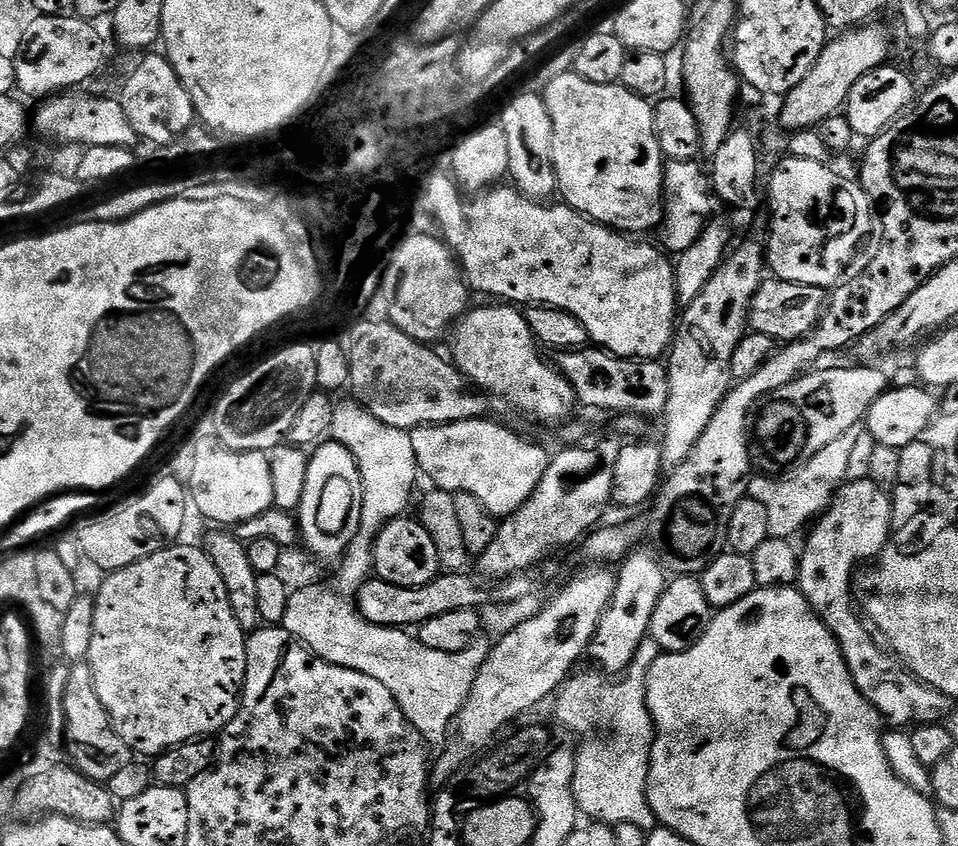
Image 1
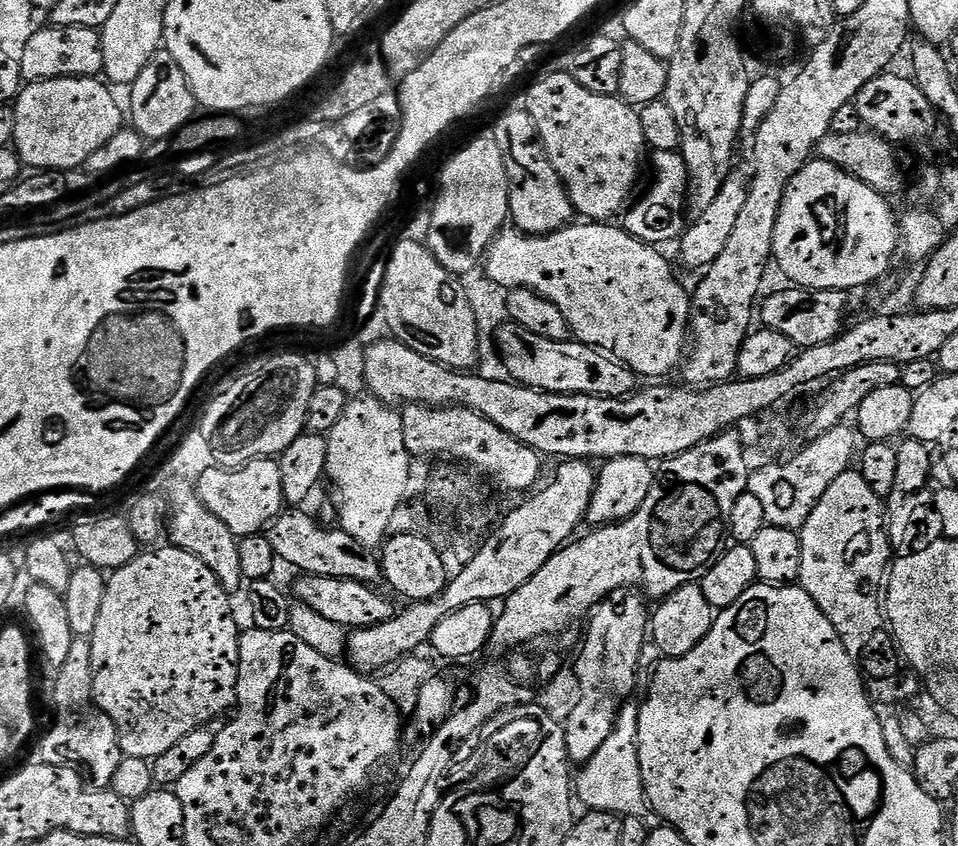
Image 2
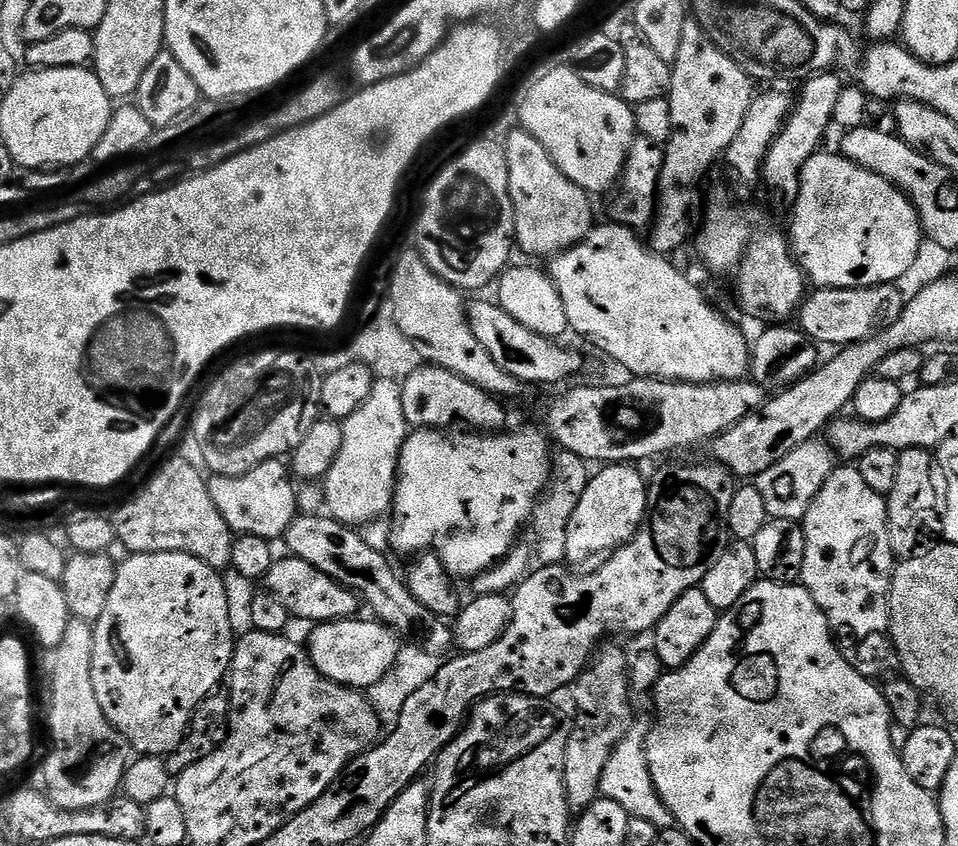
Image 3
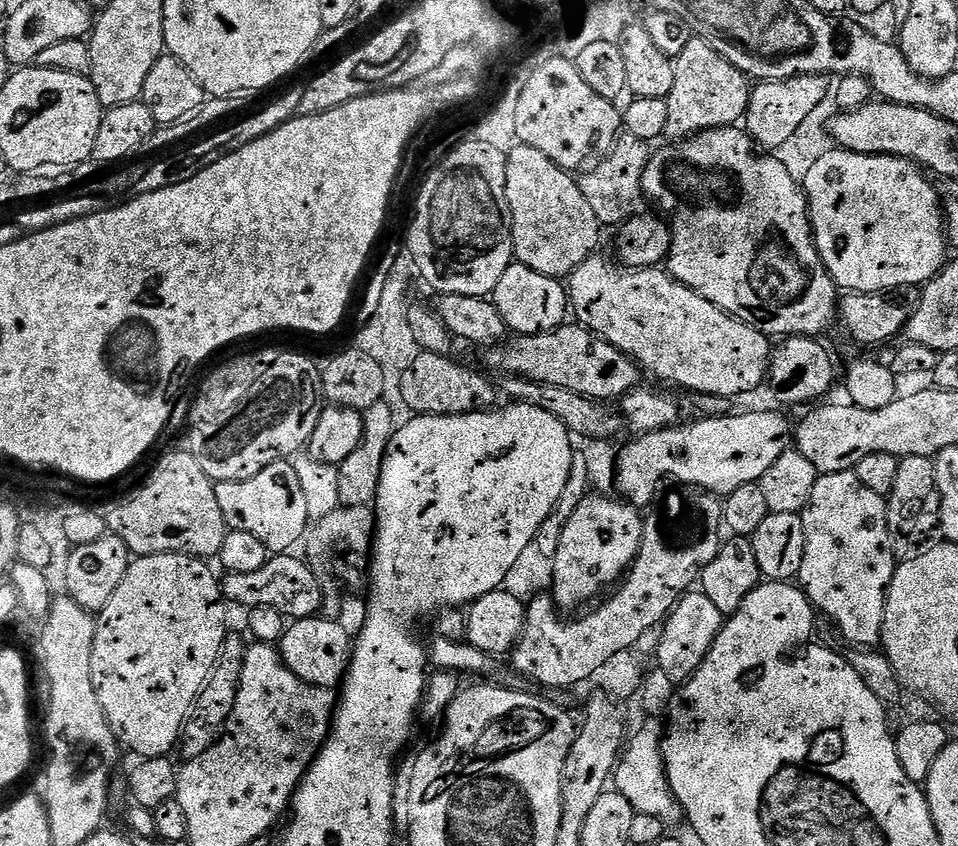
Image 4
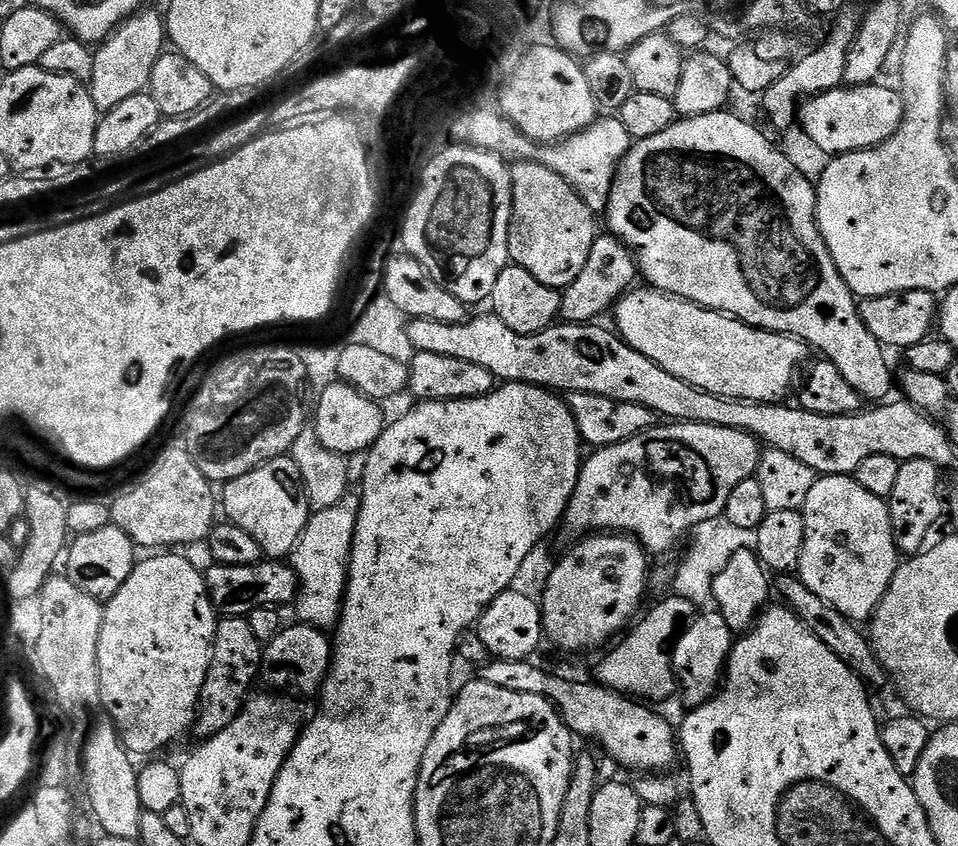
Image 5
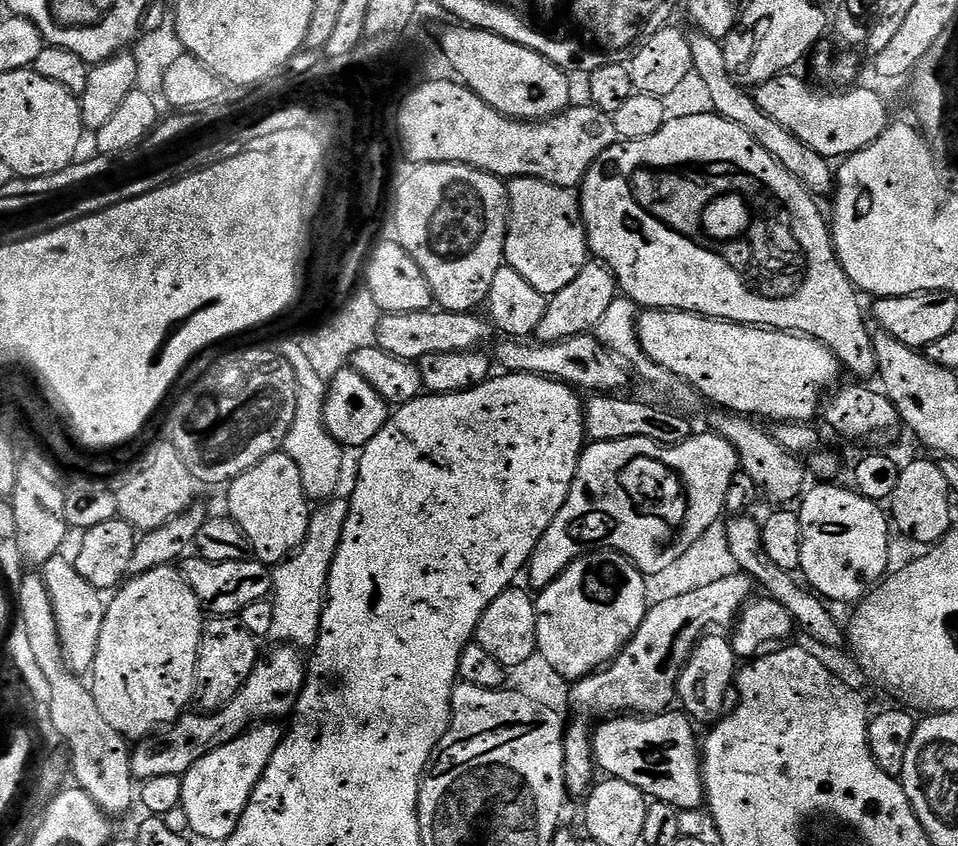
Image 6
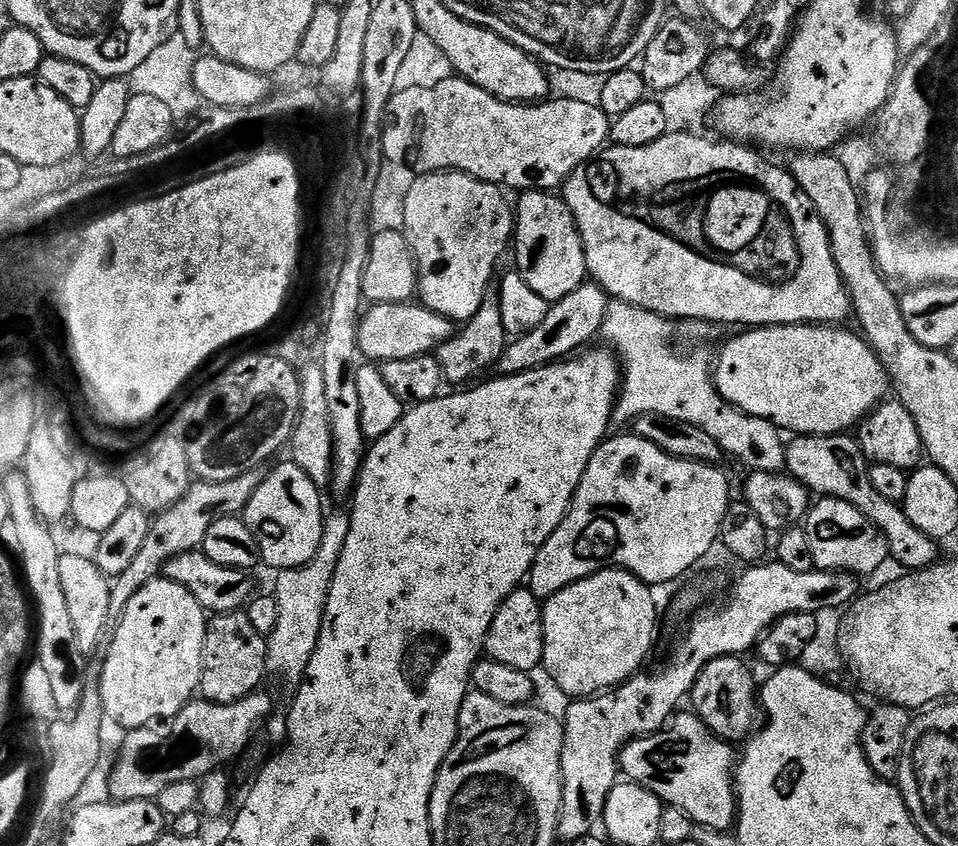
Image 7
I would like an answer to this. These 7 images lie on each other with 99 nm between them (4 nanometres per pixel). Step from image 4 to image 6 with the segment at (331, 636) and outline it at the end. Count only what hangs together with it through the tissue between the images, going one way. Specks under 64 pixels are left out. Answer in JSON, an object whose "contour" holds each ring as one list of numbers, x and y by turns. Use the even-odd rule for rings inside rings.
{"contour":[[281,644,273,649,268,660,267,656,257,660,256,669,250,678,246,678,242,690,238,690,235,698,224,708,217,712,204,712,200,716,185,714,159,734,149,734,139,741,132,748,132,774,137,781,162,778,166,774,183,777,198,758,210,754,210,750,218,750,218,746,226,746,226,742,238,738,253,724,276,722,281,719,279,716,287,717,295,712,298,698,308,683,305,653,290,644]]}

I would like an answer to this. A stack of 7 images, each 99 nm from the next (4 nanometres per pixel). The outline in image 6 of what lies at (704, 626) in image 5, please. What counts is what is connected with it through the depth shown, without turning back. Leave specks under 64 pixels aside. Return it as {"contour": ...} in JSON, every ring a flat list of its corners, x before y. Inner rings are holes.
{"contour":[[705,634,701,636,676,687,679,707,693,721,701,720,705,726,708,726,725,715,726,709,729,707,728,692,730,696,738,675,736,660,738,661,738,653,733,650,732,641,727,635]]}

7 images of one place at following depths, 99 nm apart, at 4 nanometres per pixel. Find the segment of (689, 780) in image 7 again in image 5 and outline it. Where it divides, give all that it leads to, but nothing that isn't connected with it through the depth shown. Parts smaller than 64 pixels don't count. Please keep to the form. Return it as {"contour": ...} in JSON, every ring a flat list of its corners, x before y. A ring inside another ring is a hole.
{"contour":[[489,659,479,669,479,679,490,682,502,690,514,690,518,694,538,694,546,698,560,712,564,725,571,728,577,737,589,736,597,740,624,768,637,768,640,774,664,774,678,760,678,732,664,716,651,712,647,703,629,698,613,688,599,683,579,684,564,676,551,676,538,665,526,660]]}

